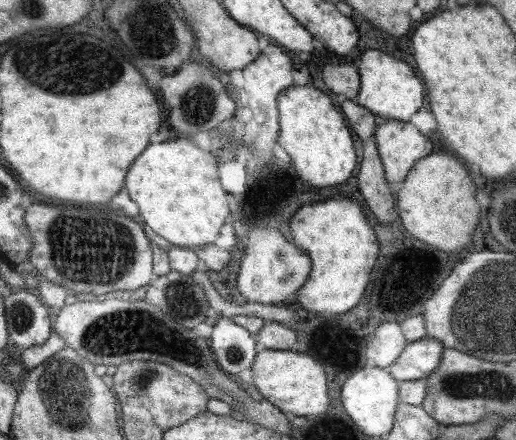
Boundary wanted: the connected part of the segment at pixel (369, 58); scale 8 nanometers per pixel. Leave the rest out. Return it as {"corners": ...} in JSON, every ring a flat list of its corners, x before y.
{"corners":[[366,51,357,68,360,72,360,89,356,102,375,116,406,123,424,105,424,85,404,61,394,59,382,51]]}

